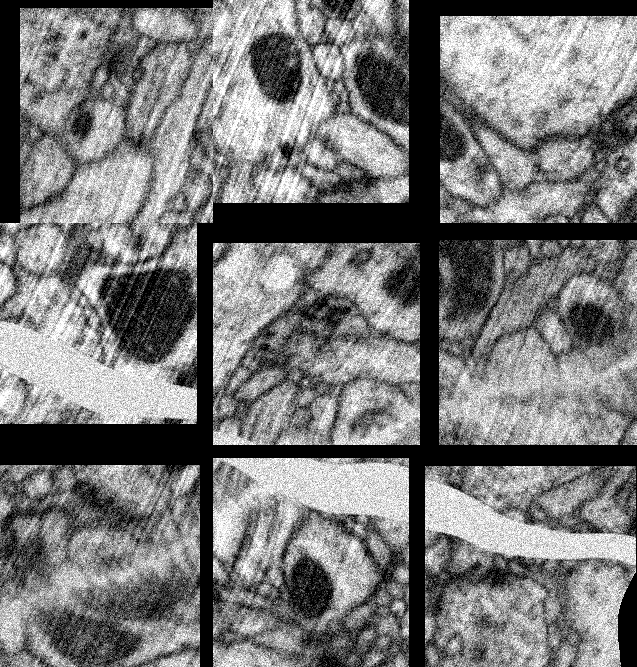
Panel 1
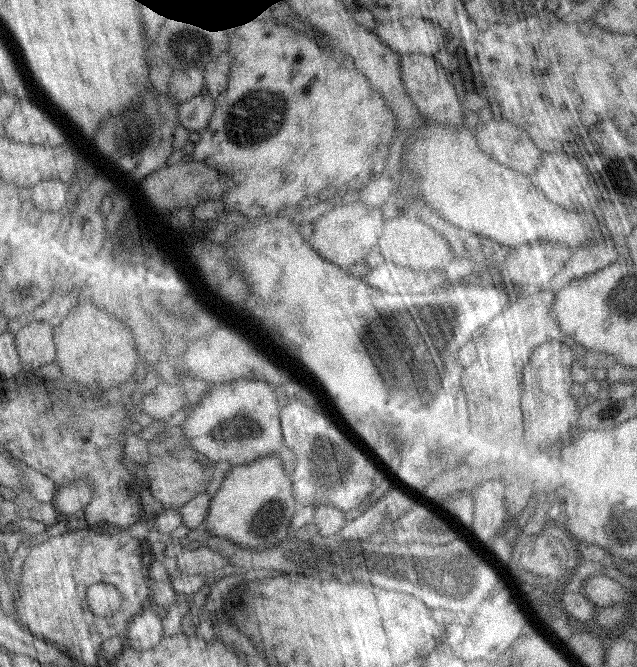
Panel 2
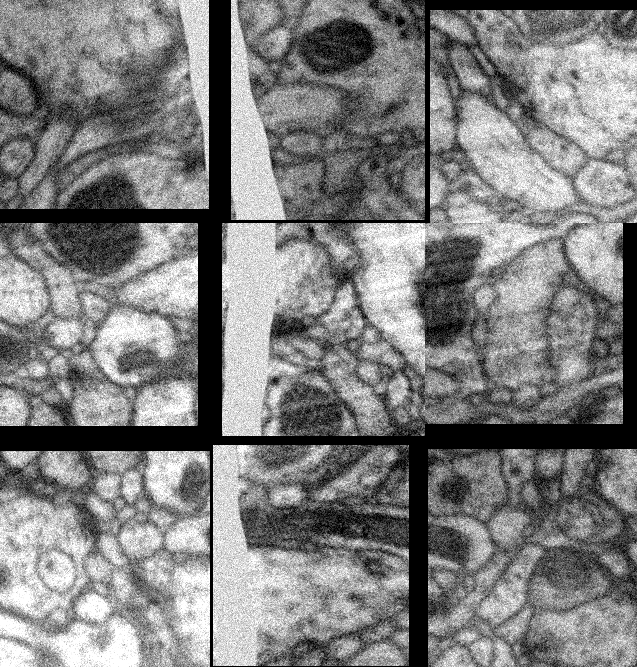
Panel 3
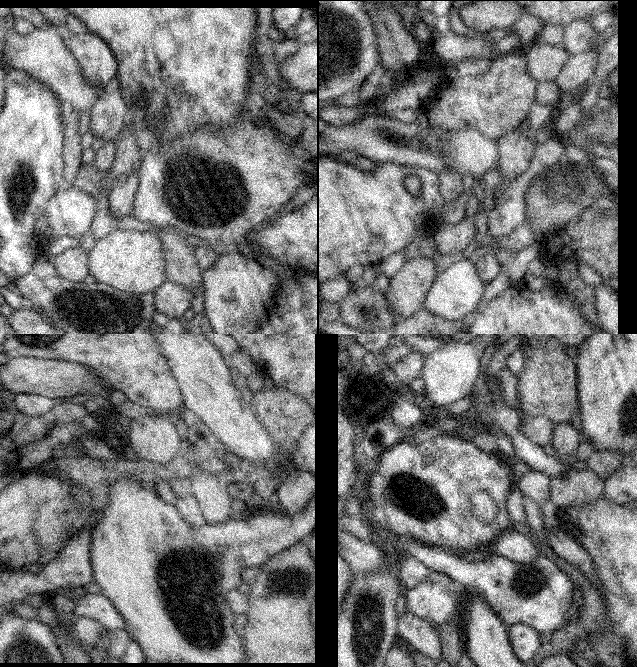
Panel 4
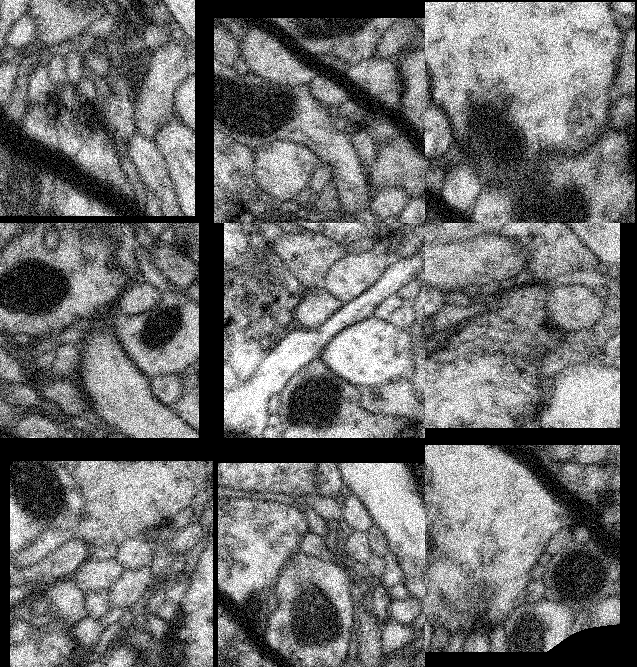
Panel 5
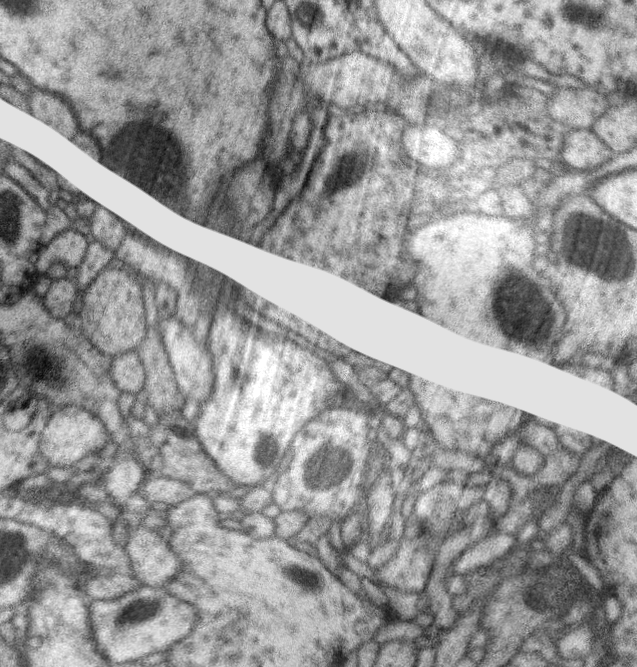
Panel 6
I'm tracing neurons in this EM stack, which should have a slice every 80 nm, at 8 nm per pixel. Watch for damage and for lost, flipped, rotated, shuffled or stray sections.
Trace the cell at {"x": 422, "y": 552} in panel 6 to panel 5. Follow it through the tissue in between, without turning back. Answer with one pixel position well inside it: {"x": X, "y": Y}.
{"x": 484, "y": 499}

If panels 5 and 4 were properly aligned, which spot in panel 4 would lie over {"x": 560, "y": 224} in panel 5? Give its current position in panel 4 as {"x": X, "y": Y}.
{"x": 153, "y": 361}

